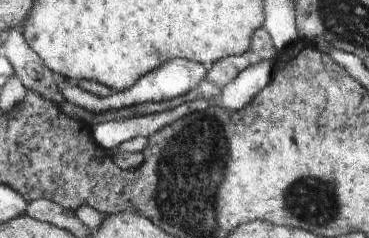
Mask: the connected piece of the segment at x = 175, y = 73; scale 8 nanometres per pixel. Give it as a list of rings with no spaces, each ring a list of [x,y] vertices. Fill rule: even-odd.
[[[174,58],[168,62],[164,62],[162,66],[157,67],[154,71],[143,75],[134,86],[129,87],[127,90],[121,92],[113,91],[109,96],[104,97],[81,90],[78,86],[74,85],[74,81],[68,81],[64,77],[59,77],[57,84],[66,102],[70,102],[76,107],[85,109],[91,114],[96,115],[107,111],[123,110],[136,104],[142,105],[144,102],[164,102],[183,96],[190,90],[194,90],[200,82],[206,79],[207,70],[201,63],[185,60],[184,58]]]

